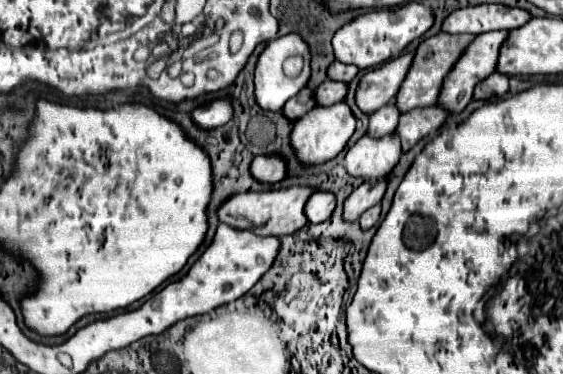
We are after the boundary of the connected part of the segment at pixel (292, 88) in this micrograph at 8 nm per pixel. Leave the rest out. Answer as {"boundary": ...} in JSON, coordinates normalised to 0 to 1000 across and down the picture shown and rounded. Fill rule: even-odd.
{"boundary":[[[524,88],[492,99],[492,104],[474,115],[474,126],[467,131],[467,142],[456,158],[456,179],[453,179],[453,265],[456,265],[460,286],[471,291],[471,297],[499,297],[503,281],[545,227],[549,206],[552,206],[549,120],[542,120],[542,110],[535,110],[535,99],[528,99]],[[520,147],[535,147],[542,158],[542,179],[528,206],[510,206],[506,190],[503,190],[503,168],[506,168],[506,158],[513,158]]]}

